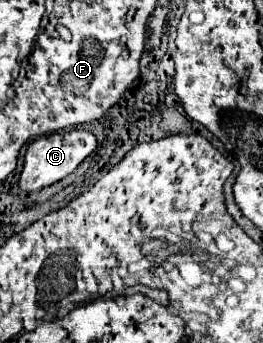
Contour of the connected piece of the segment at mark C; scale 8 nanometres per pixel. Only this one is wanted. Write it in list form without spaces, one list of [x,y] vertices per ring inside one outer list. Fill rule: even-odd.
[[[81,129],[59,131],[59,133],[51,133],[51,135],[37,137],[27,147],[25,165],[23,165],[23,171],[21,171],[19,187],[23,191],[41,191],[43,187],[49,187],[49,185],[61,181],[63,177],[67,177],[69,173],[73,173],[77,169],[77,165],[87,155],[91,155],[95,151],[95,147],[97,147],[95,135],[89,133],[89,131],[81,131]]]

